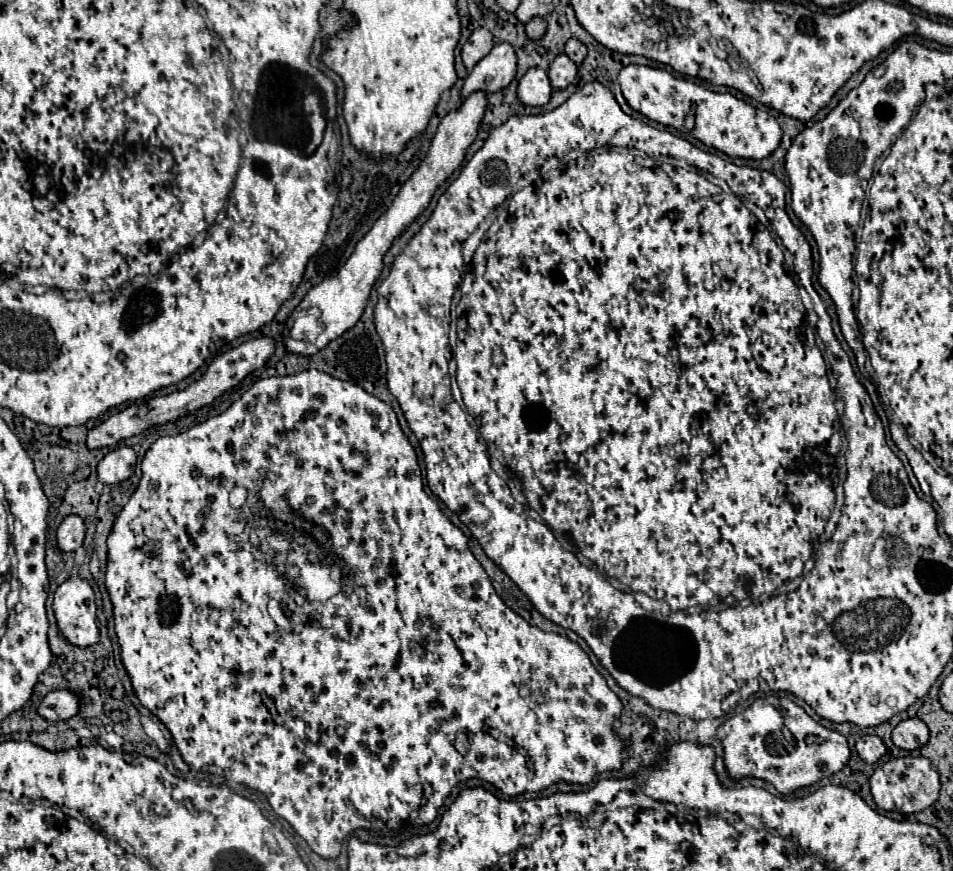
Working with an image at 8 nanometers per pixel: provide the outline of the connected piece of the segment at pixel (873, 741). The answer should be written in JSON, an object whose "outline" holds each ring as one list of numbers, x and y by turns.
{"outline":[[862,736,856,742,856,752,866,764,874,764,886,754,886,746,878,736]]}

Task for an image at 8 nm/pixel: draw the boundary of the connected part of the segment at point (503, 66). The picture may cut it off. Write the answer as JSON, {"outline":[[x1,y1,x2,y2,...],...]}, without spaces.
{"outline":[[494,44,494,48,474,66,462,86,460,102,472,92,498,92,516,78,516,52,508,44]]}

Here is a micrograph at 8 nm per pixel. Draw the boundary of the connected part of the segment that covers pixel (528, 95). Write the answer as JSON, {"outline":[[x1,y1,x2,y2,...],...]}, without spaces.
{"outline":[[530,68,518,84,518,100,526,106,544,106,550,100,552,86,548,74,540,68]]}

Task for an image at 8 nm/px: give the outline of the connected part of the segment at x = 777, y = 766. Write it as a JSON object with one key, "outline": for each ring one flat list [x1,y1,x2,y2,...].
{"outline":[[764,696,754,700,744,712,720,724,716,736,722,742,724,766,732,780,762,778,774,784,784,796,832,776,842,770,850,758,850,748,842,734,812,720,804,708,786,696]]}

